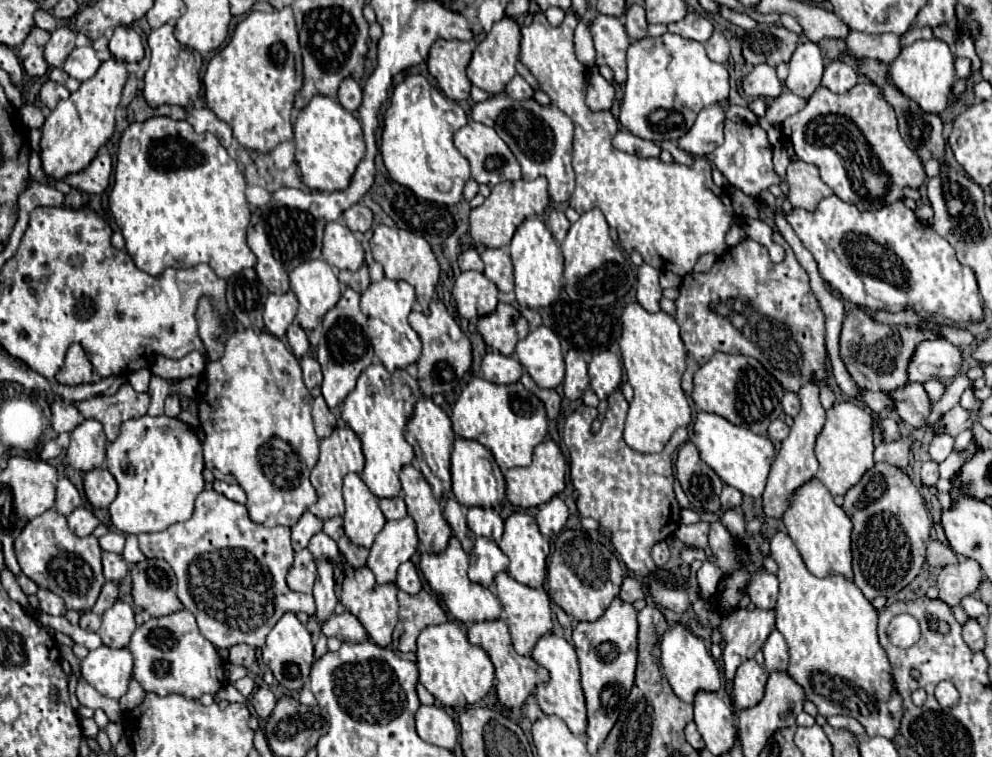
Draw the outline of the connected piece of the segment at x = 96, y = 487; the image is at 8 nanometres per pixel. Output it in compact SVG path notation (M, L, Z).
M107 469L87 471L85 477L83 477L83 485L85 485L87 501L89 501L93 507L107 509L107 507L113 503L113 499L117 497L115 477L113 477Z

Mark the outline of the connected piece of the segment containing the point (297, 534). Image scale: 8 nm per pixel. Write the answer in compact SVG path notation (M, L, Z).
M305 511L303 517L291 527L291 543L293 543L293 549L299 551L299 549L305 549L309 539L319 533L323 527L323 521L319 517L315 517L311 511Z

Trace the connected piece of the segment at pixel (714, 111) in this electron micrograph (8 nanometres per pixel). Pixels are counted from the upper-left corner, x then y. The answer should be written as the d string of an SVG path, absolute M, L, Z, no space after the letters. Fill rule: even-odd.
M727 103L721 105L711 105L709 109L703 109L693 127L677 139L677 147L693 157L705 159L715 147L723 143L723 119L725 119L725 107Z

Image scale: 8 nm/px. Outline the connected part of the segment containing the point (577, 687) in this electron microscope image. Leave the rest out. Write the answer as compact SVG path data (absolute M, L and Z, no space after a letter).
M549 633L545 637L541 637L541 641L537 641L531 657L549 671L551 679L547 685L543 687L537 687L535 691L535 699L537 699L537 705L541 707L541 711L545 715L557 715L561 717L569 731L577 737L585 735L585 729L587 729L587 707L585 707L585 695L583 695L583 689L581 689L581 677L579 677L579 661L577 661L577 655L575 655L575 649L573 645L569 645L563 637L557 637L555 633Z

